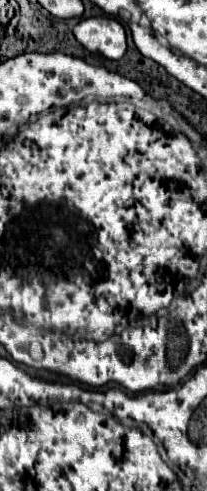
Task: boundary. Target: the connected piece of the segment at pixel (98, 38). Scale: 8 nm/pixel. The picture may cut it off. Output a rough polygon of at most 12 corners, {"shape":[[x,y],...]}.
{"shape":[[85,18],[73,28],[83,48],[107,60],[127,50],[115,18]]}

